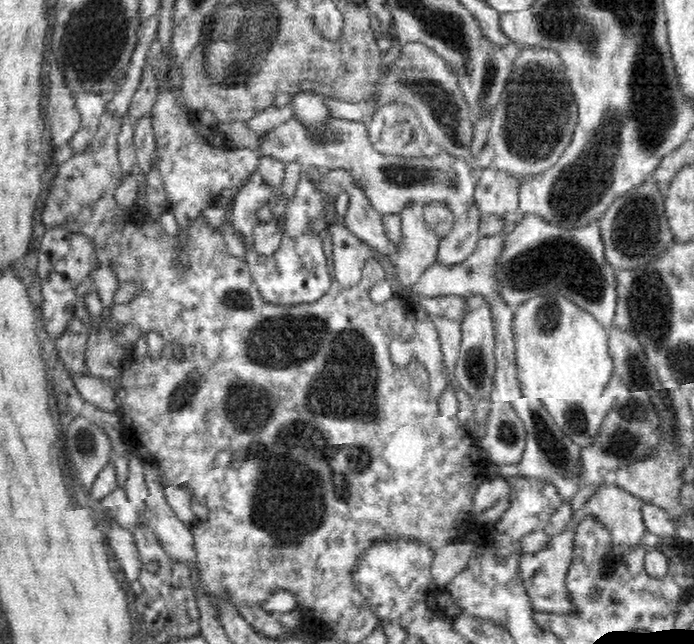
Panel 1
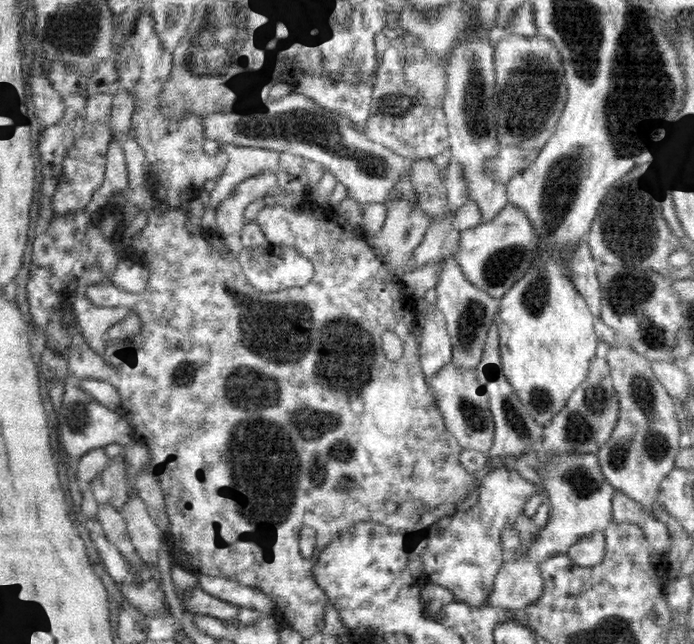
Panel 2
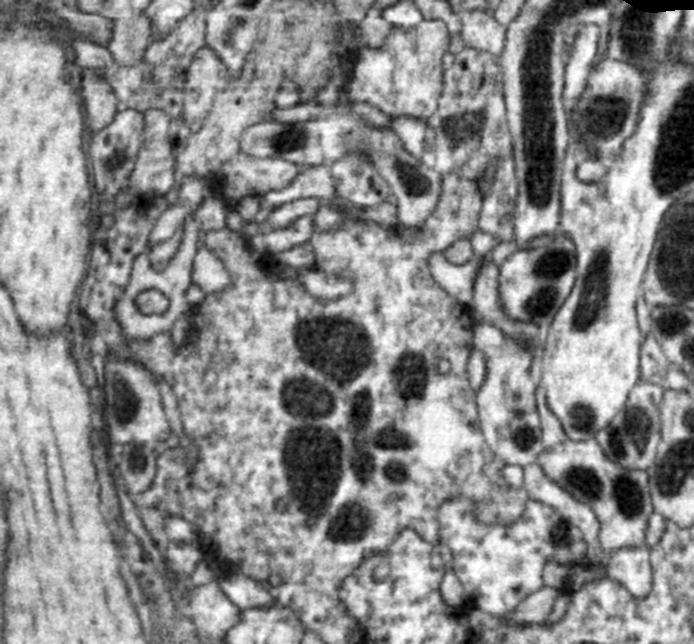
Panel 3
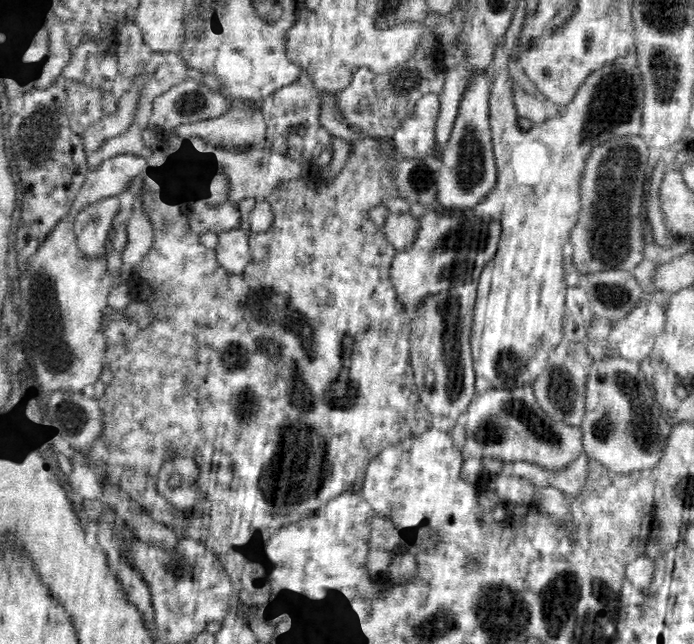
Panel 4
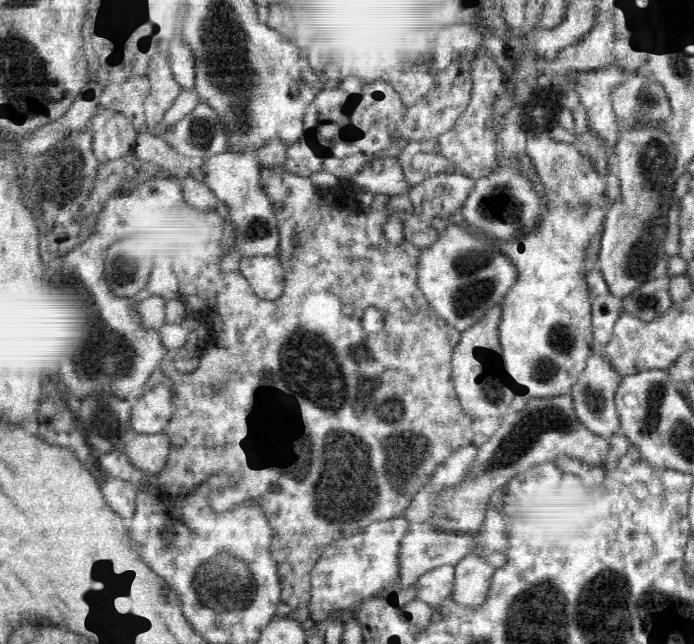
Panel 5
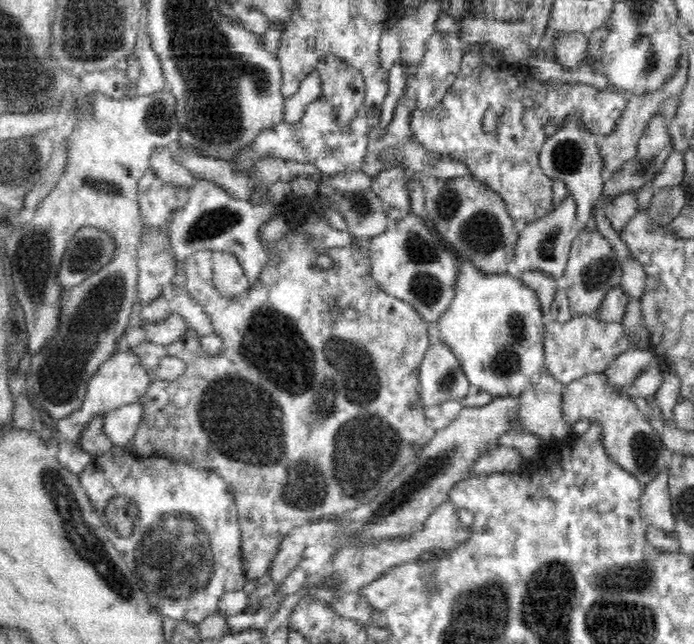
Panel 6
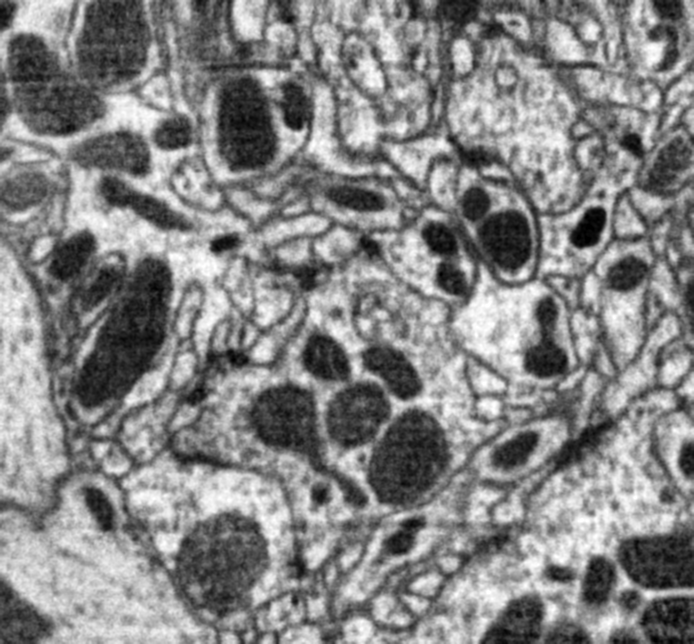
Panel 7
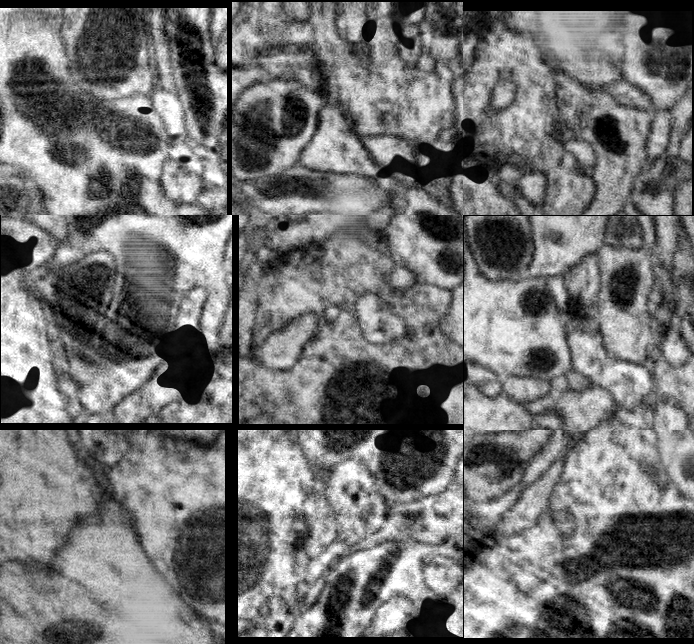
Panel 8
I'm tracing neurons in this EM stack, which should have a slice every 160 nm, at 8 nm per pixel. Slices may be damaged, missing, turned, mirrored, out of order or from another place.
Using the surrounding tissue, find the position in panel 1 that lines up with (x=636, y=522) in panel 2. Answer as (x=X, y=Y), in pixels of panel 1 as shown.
(x=661, y=526)

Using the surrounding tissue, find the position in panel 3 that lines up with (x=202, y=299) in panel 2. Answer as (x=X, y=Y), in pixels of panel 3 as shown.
(x=254, y=314)

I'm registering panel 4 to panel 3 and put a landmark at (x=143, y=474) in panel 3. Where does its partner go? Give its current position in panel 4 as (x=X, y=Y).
(x=75, y=441)

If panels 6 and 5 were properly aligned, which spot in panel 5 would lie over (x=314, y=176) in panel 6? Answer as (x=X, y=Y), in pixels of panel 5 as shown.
(x=345, y=185)

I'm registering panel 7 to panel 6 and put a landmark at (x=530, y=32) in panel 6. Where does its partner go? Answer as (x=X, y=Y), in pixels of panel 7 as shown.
(x=555, y=31)

